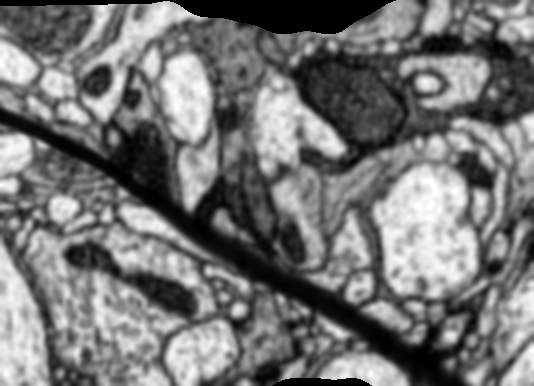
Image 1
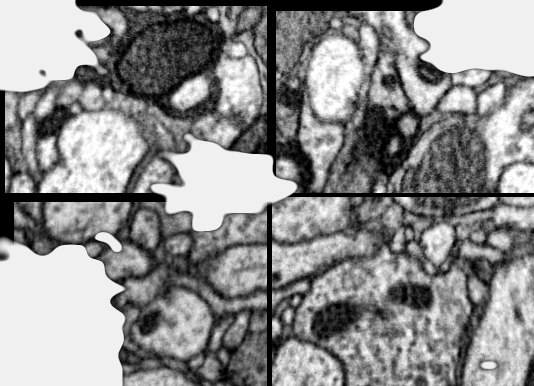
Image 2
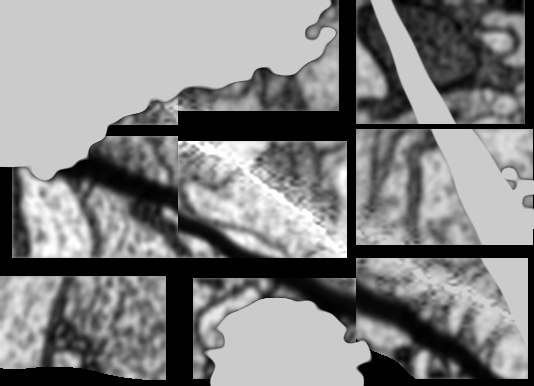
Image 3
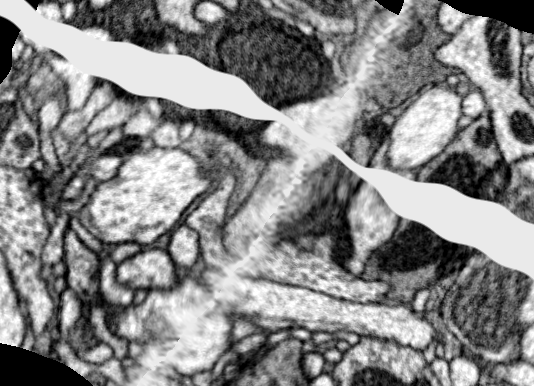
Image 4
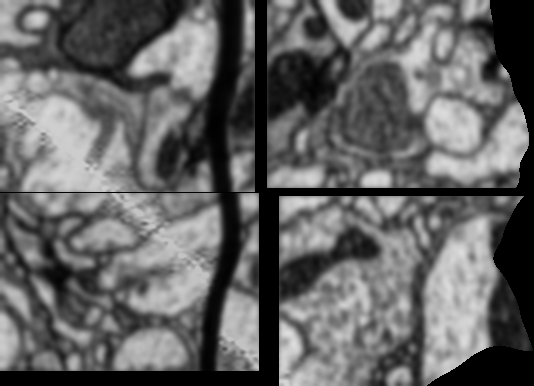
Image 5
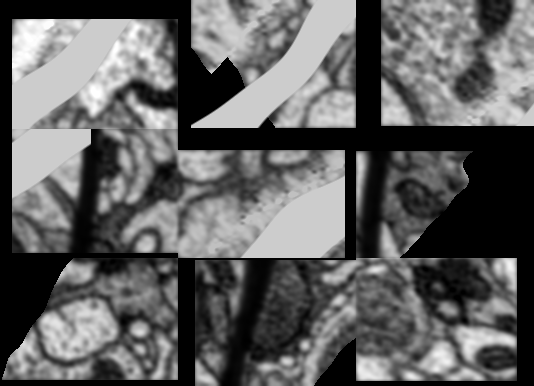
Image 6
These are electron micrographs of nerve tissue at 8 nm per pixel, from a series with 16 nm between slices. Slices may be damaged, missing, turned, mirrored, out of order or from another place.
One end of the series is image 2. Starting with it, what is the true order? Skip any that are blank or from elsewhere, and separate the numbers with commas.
2, 6, 1, 5, 4, 3

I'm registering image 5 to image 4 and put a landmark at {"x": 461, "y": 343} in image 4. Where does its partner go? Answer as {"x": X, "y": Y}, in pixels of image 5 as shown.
{"x": 365, "y": 157}

